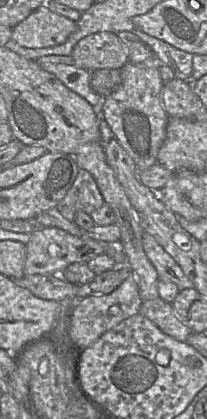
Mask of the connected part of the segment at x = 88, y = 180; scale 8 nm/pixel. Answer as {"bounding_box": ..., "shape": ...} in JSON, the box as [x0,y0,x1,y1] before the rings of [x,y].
{"bounding_box":[56,169,104,221],"shape":[[[79,169],[75,181],[56,208],[65,219],[73,221],[77,212],[83,211],[90,215],[104,203],[93,176]]]}

